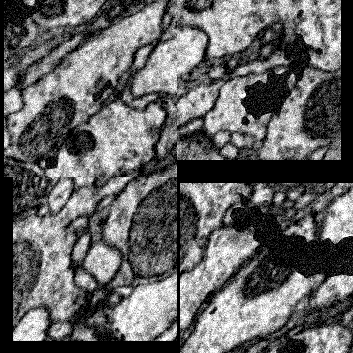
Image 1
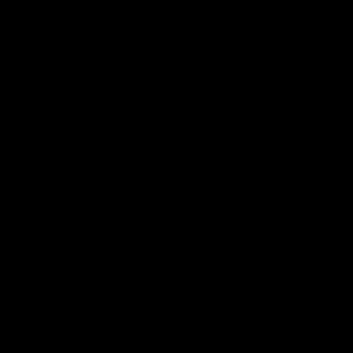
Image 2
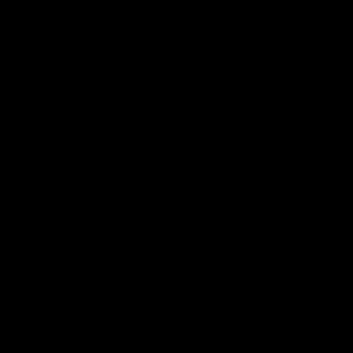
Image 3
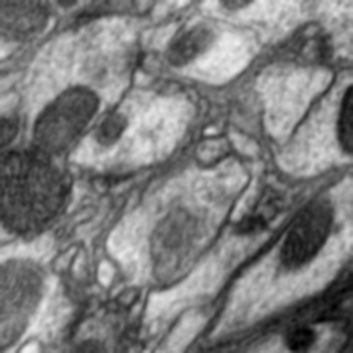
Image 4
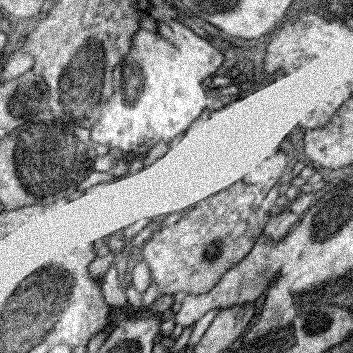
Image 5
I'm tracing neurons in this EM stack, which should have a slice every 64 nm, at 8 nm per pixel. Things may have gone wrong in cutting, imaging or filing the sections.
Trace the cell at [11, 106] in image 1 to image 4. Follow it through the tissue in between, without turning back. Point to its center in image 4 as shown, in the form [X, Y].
[7, 101]

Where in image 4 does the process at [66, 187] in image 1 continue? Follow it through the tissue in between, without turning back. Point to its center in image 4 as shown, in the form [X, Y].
[82, 190]

